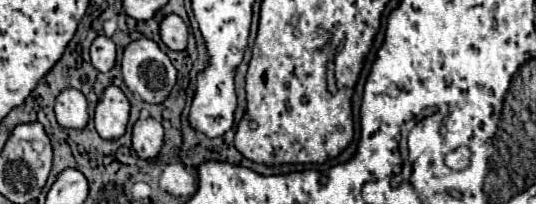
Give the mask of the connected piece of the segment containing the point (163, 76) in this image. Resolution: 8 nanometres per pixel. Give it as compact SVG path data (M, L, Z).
M151 39L133 41L123 53L121 67L123 67L125 85L129 87L129 91L139 95L145 103L151 103L151 105L163 103L171 95L173 87L177 85L177 69L173 67L171 59L159 49L159 45Z

